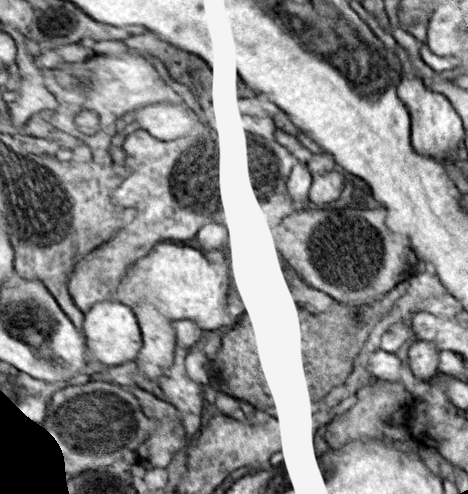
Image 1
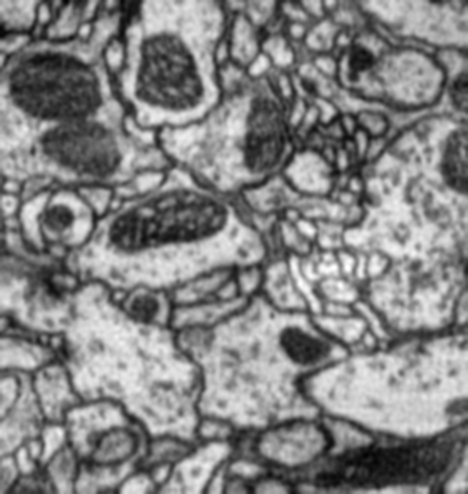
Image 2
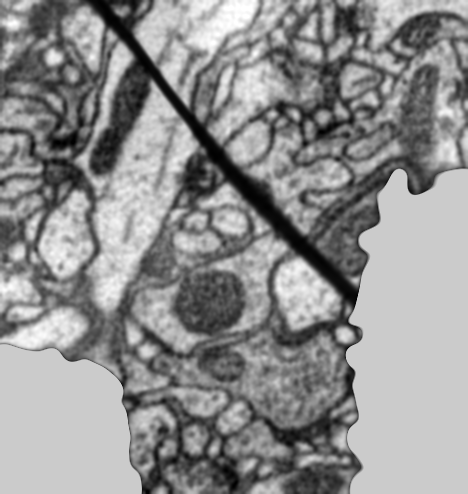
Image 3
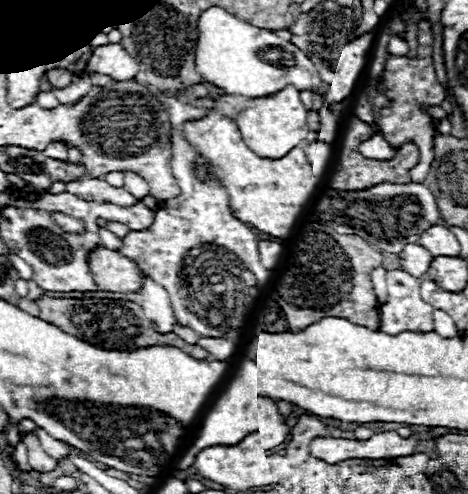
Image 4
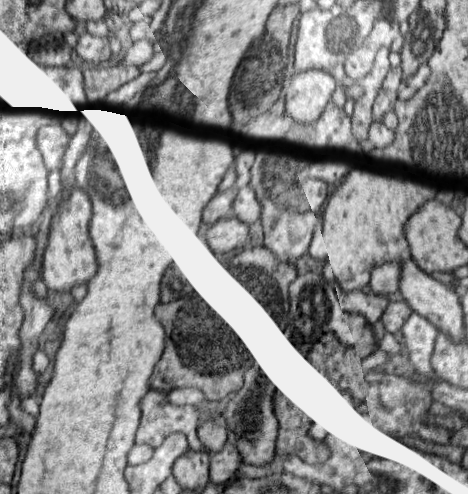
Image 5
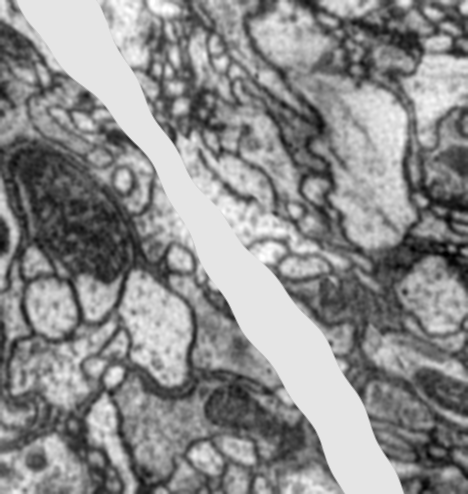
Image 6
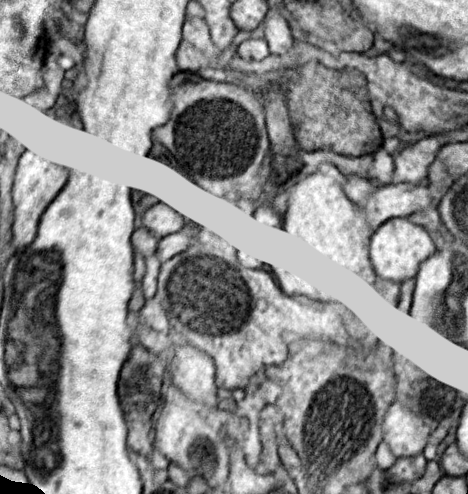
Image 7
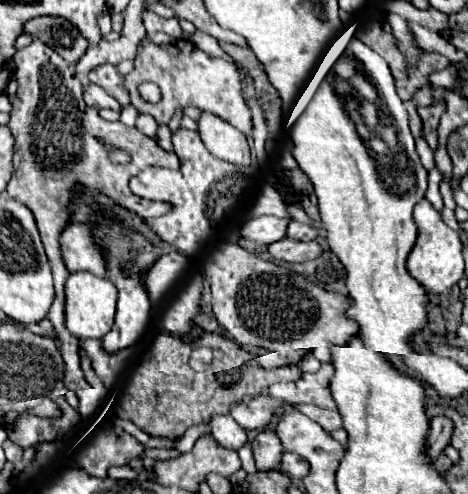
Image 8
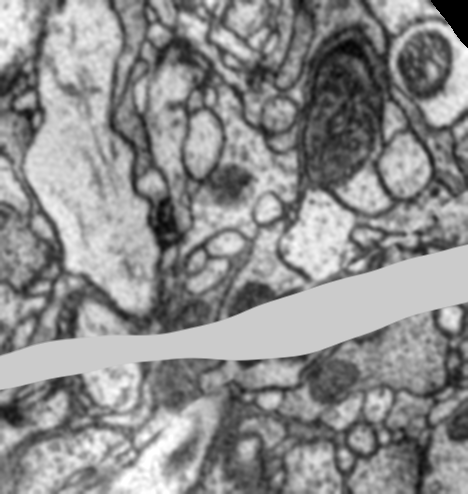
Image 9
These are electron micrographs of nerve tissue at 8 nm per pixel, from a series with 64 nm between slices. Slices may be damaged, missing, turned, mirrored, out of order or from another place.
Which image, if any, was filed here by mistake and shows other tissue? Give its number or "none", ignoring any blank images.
2

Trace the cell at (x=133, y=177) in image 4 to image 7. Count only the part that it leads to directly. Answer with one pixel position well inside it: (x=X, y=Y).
(x=270, y=391)

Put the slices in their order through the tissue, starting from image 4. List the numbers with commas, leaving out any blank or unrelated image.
4, 5, 7, 1, 8, 3, 9, 6

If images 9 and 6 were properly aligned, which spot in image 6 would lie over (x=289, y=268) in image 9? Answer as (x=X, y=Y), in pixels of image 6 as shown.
(x=192, y=336)

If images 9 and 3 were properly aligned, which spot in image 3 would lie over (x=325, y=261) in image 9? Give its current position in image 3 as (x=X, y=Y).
(x=298, y=309)

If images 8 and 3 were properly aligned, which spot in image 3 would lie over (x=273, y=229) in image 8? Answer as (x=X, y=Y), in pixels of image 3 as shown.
(x=220, y=218)

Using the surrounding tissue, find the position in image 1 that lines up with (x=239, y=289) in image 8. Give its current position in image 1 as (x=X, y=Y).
(x=312, y=251)

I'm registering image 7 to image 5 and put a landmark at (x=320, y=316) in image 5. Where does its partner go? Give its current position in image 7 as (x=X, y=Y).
(x=293, y=160)

